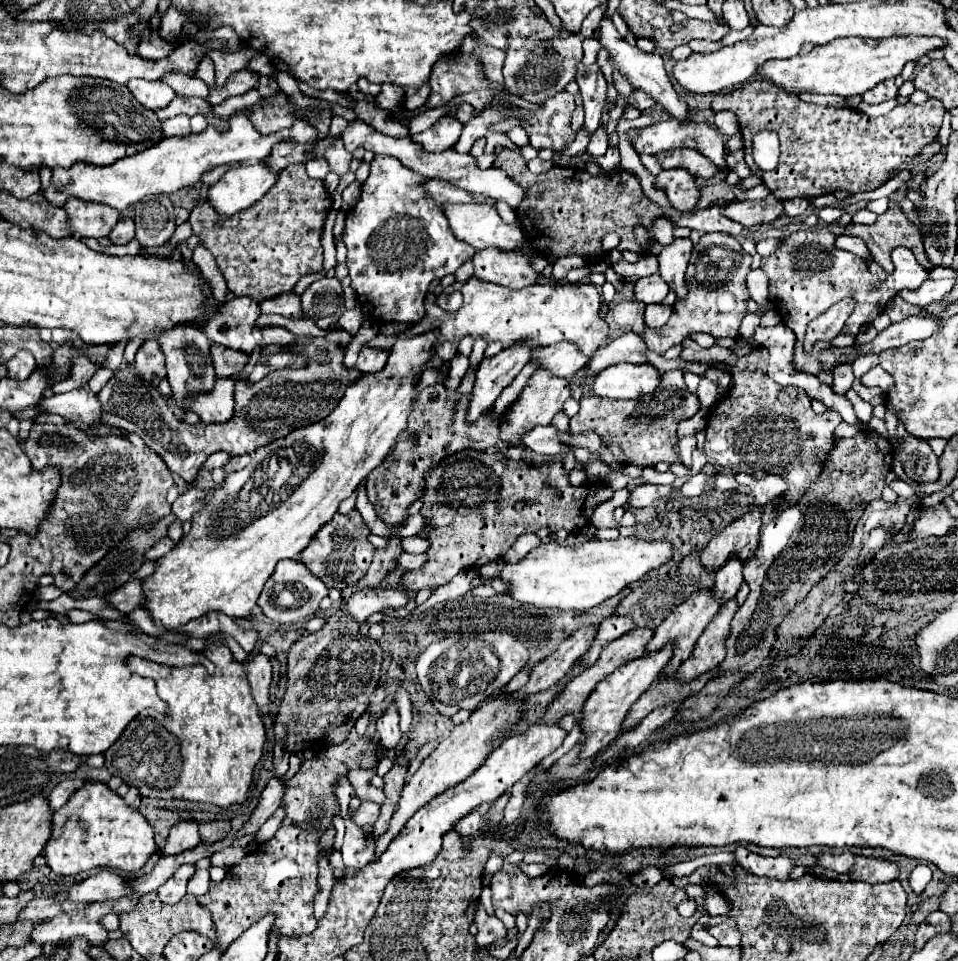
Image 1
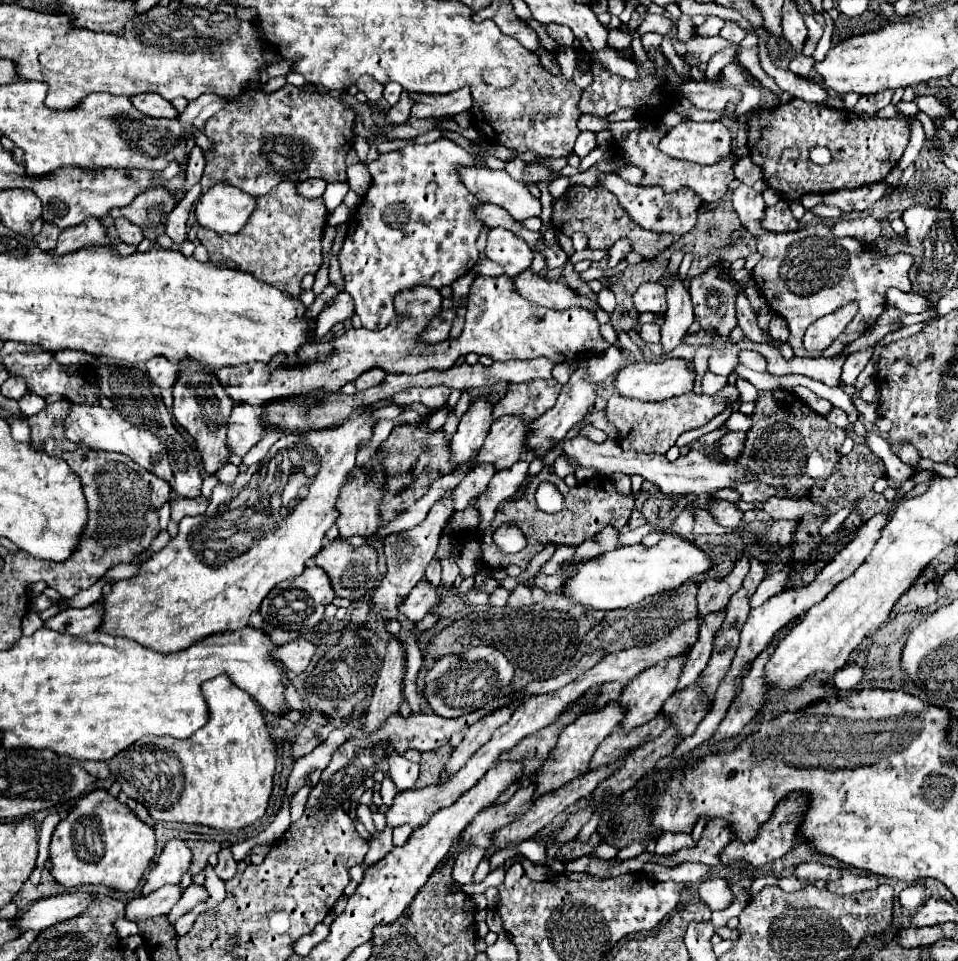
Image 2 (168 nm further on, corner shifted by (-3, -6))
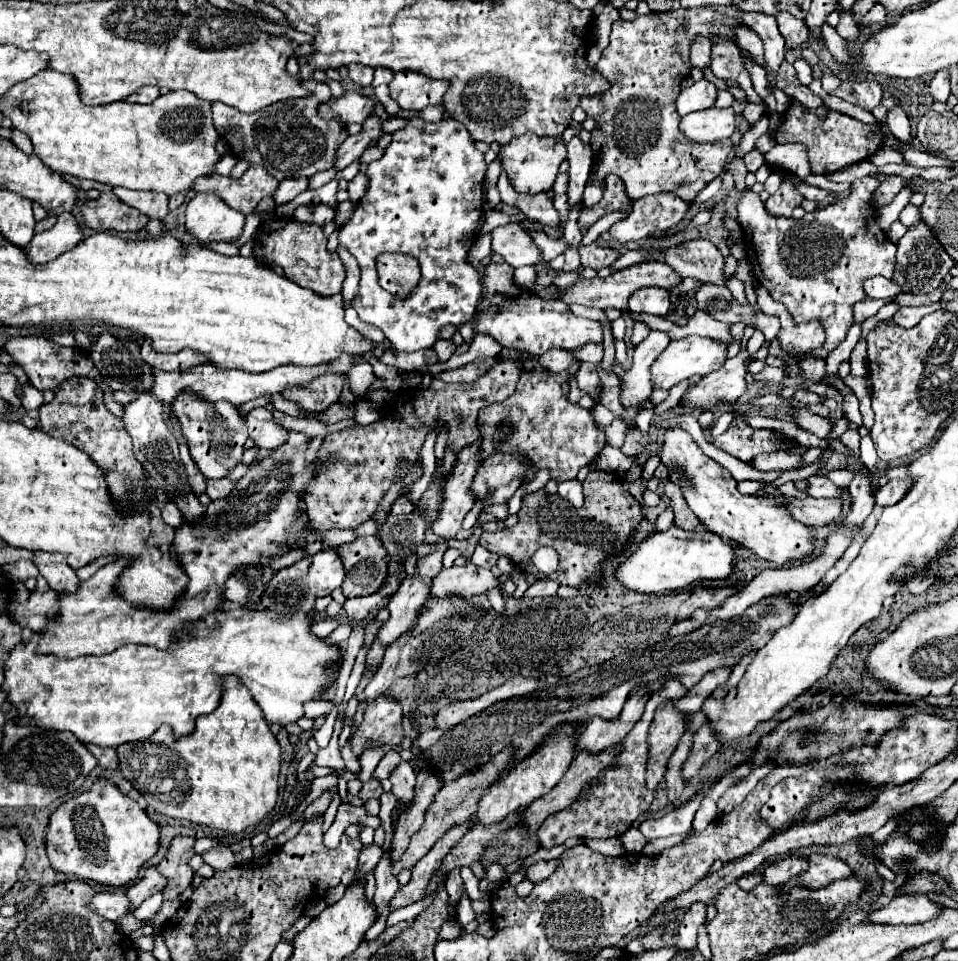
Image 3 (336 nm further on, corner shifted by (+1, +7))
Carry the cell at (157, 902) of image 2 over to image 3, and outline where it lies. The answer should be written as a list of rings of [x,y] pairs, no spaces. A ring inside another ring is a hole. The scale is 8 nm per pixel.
[[[99,892],[93,898],[93,910],[97,910],[97,914],[101,914],[103,918],[109,920],[117,920],[125,914],[129,914],[129,898],[125,892]]]

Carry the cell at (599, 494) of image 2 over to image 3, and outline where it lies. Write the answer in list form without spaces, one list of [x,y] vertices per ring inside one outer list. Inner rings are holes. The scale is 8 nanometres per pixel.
[[[589,470],[589,476],[585,478],[585,504],[581,508],[571,506],[559,494],[537,490],[523,498],[523,506],[517,516],[519,522],[513,530],[505,532],[507,536],[483,536],[483,546],[499,556],[509,556],[521,570],[533,572],[535,576],[539,570],[531,564],[533,552],[541,546],[551,546],[559,552],[559,568],[549,574],[549,578],[573,588],[583,582],[597,580],[599,564],[615,556],[629,540],[633,528],[643,520],[641,506],[629,490],[625,490],[623,480],[617,474],[603,470]]]

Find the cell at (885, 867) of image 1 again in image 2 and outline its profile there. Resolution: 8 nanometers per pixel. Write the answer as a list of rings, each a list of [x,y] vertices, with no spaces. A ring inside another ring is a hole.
[[[841,869],[841,877],[837,881],[829,881],[827,889],[837,893],[837,895],[853,895],[857,891],[867,891],[875,889],[879,883],[875,877],[863,877],[863,875],[853,875],[849,869]]]

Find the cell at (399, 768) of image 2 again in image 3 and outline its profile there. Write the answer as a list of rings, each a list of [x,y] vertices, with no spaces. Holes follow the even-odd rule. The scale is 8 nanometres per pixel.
[[[401,762],[391,772],[389,780],[393,784],[393,794],[397,796],[397,800],[403,802],[405,806],[409,806],[413,800],[413,788],[415,788],[415,772],[409,766],[409,762]]]

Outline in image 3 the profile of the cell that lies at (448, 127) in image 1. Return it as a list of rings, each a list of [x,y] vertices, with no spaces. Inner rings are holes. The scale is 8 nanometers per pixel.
[[[411,118],[407,128],[393,132],[393,142],[385,148],[383,156],[369,164],[369,188],[355,204],[353,216],[339,228],[339,244],[347,248],[361,266],[359,292],[351,300],[359,318],[383,330],[385,338],[405,352],[431,348],[439,338],[443,326],[461,326],[473,320],[477,300],[481,296],[479,272],[467,262],[467,252],[475,242],[477,220],[483,212],[483,178],[487,172],[485,154],[475,148],[475,140],[457,120],[441,120],[427,124],[421,118]],[[385,252],[411,254],[421,262],[421,282],[407,300],[399,300],[379,286],[377,256]]]

